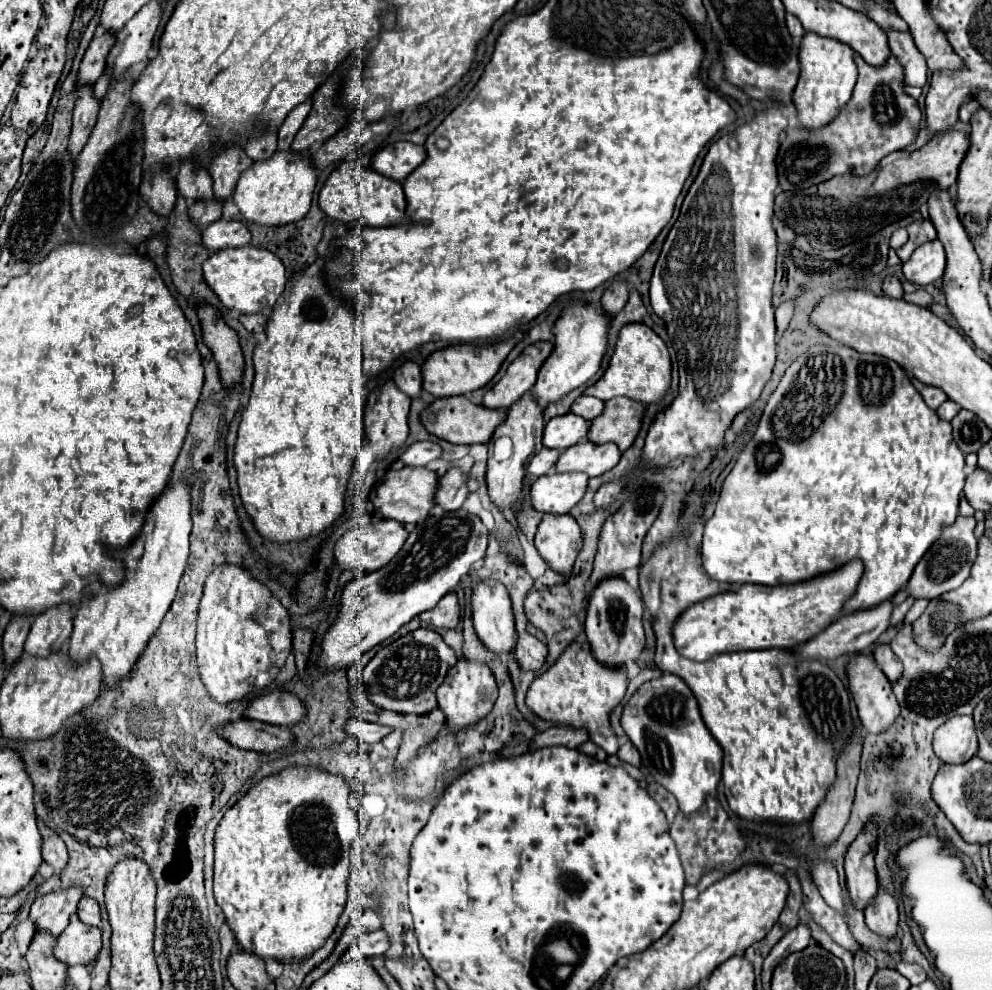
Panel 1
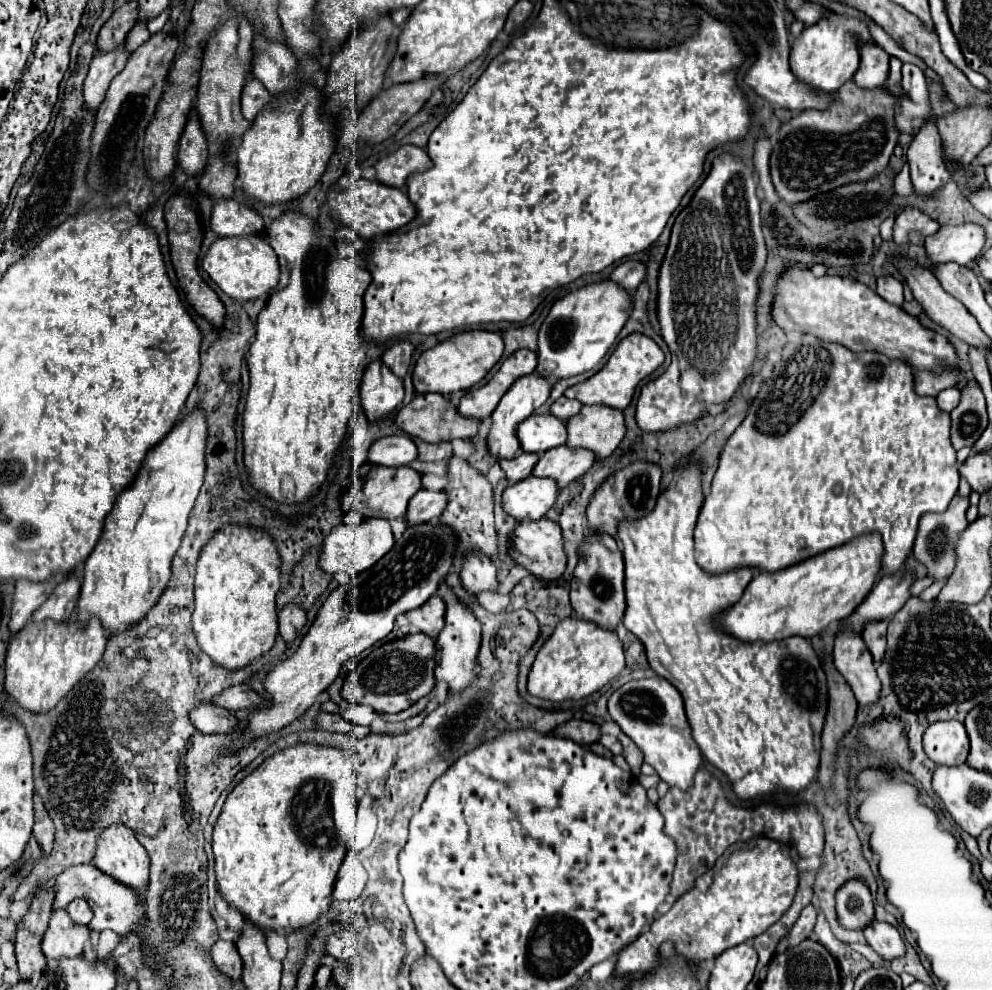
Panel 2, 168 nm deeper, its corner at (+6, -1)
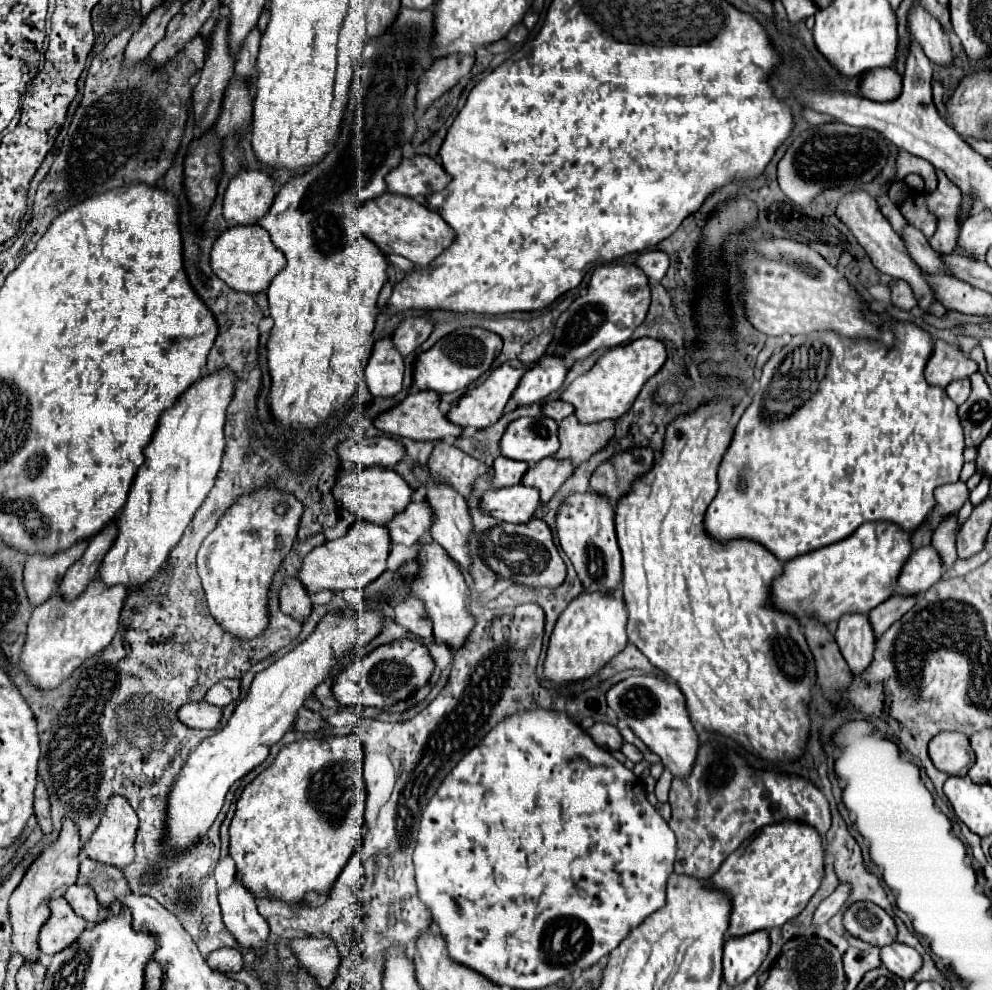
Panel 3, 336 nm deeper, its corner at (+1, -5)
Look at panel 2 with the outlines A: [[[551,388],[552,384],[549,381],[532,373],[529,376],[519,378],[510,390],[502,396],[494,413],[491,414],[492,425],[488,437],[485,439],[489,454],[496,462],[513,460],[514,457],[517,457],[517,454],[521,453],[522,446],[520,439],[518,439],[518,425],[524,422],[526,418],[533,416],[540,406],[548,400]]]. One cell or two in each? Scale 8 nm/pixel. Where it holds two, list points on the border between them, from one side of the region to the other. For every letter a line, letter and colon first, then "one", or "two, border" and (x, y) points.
A: one

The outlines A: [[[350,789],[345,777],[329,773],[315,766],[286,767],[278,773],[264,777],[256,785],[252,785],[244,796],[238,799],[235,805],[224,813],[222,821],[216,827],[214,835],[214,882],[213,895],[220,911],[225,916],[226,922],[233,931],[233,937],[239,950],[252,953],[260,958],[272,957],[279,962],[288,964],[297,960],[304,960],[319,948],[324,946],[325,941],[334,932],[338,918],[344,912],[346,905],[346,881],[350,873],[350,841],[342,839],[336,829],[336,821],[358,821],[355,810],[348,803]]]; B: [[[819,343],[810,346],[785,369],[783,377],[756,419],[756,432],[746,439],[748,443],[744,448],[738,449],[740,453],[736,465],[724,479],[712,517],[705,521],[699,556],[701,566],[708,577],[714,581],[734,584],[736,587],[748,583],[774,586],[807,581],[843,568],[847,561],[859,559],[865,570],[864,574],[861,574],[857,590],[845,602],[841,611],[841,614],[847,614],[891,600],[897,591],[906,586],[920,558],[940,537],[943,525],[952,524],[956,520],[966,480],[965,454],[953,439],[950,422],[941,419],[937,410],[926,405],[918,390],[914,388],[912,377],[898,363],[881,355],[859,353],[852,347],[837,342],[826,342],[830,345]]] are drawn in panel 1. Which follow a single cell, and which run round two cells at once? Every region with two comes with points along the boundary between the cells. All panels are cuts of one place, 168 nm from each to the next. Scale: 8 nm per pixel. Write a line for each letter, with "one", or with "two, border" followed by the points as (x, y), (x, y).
A: one
B: one

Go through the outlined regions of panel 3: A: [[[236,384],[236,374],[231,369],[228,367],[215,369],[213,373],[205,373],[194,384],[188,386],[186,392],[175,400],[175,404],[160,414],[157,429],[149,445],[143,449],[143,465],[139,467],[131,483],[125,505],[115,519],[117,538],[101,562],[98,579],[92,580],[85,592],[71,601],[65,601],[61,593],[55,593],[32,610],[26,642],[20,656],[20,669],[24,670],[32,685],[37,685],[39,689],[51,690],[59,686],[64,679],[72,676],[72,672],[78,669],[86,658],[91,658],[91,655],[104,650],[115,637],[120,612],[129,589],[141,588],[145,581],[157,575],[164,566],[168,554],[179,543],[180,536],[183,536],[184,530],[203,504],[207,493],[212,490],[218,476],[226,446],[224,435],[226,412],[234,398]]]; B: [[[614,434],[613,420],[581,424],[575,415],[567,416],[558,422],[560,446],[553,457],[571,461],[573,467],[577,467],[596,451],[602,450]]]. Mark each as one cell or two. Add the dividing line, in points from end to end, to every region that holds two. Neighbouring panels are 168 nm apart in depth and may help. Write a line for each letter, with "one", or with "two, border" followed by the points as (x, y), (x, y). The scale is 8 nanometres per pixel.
A: two, border (98, 579), (111, 585), (122, 583), (129, 588)
B: one

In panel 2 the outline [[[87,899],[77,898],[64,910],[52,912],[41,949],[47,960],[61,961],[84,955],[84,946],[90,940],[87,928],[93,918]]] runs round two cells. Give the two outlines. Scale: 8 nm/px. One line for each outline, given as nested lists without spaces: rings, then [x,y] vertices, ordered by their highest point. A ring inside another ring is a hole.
[[[87,899],[72,900],[65,910],[70,915],[70,919],[78,925],[87,926],[93,918],[93,912]]]
[[[66,910],[52,912],[41,949],[47,960],[61,961],[84,955],[84,946],[90,940],[91,930],[75,924]]]

